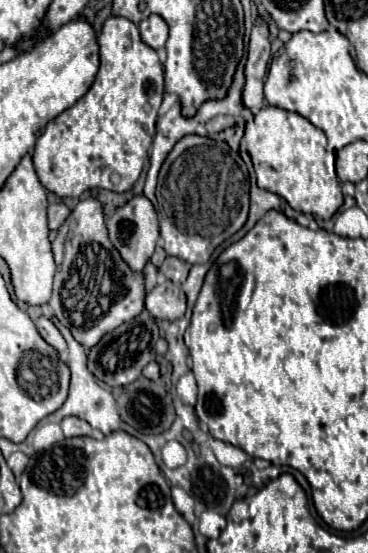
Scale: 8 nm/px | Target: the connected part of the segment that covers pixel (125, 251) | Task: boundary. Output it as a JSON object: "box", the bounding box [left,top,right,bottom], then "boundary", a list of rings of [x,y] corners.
{"box":[106,194,160,272],"boundary":[[[138,194],[134,198],[130,198],[124,206],[116,208],[108,216],[106,226],[108,226],[108,234],[112,238],[112,244],[116,246],[116,250],[120,250],[120,256],[130,264],[130,268],[136,270],[136,272],[144,270],[144,264],[150,260],[150,256],[156,248],[158,236],[160,236],[158,214],[156,214],[152,202],[144,194]]]}

